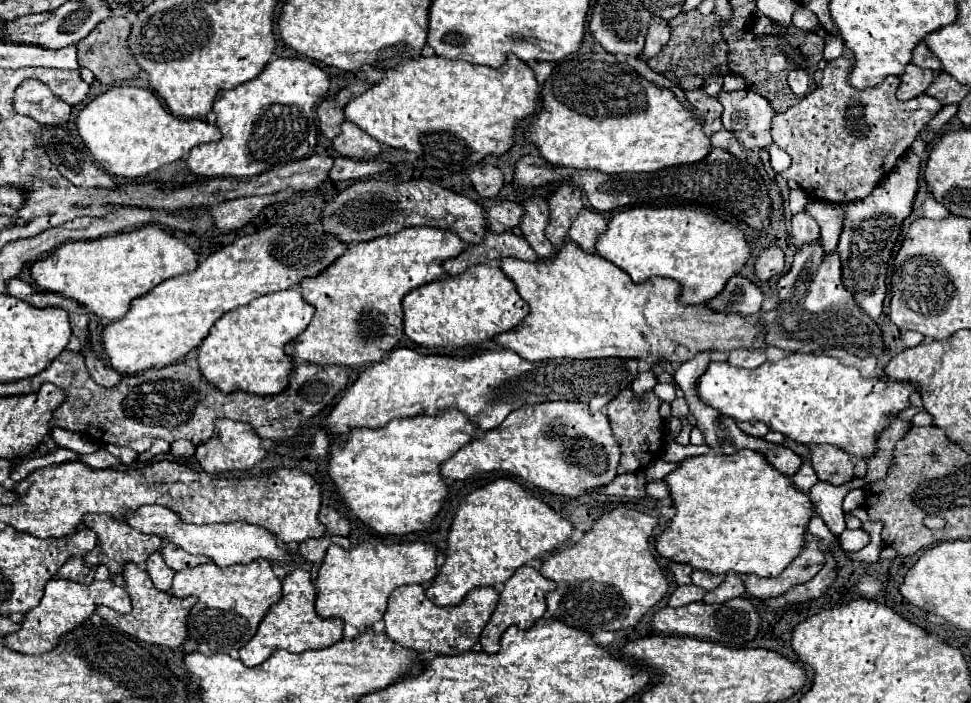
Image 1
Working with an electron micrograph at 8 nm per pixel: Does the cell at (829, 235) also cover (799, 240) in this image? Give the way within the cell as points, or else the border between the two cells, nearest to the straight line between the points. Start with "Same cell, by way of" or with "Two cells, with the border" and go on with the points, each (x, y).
Two cells, with the border (805, 208), (807, 209), (807, 212), (818, 222), (820, 228), (819, 239)

